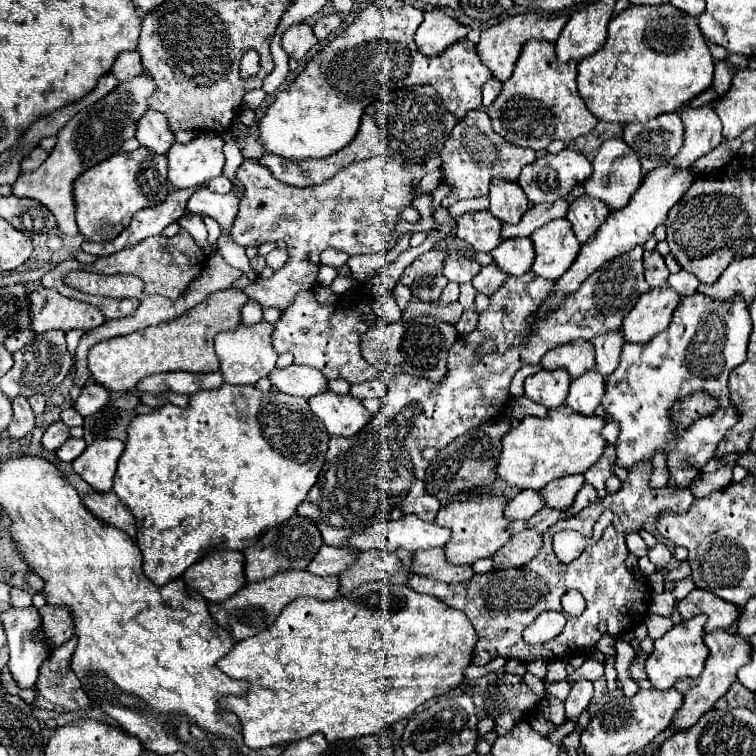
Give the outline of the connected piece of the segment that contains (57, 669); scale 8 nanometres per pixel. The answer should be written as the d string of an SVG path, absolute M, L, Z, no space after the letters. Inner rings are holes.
M76 637L62 643L58 649L50 651L48 659L40 667L40 677L36 683L38 695L34 703L40 709L68 713L78 709L90 709L90 699L82 691L78 677L70 669L70 659L76 649Z

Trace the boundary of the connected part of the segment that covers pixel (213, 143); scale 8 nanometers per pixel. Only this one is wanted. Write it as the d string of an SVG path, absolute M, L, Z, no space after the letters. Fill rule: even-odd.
M202 133L190 143L174 143L168 157L168 181L176 189L196 187L222 175L224 153L218 133Z

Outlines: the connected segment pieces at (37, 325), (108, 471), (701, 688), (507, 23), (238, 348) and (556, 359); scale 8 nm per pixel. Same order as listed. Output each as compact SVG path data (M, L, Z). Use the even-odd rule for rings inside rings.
M36 287L30 293L30 329L38 335L50 329L88 331L102 323L104 317L94 305L64 297L46 287Z
M98 439L74 459L74 471L96 491L110 491L112 477L116 473L118 459L124 451L124 443L118 439Z
M716 629L704 635L704 643L710 649L710 655L706 659L706 667L704 667L704 675L696 677L696 679L682 679L674 685L674 689L678 689L684 695L684 705L680 707L680 711L676 713L676 719L672 723L672 727L676 731L684 731L686 727L694 725L704 713L708 713L714 703L726 695L726 691L730 689L730 685L736 681L736 671L750 663L750 643L744 637L738 637L738 633L730 633L724 629Z
M528 11L528 13L518 13L518 15L512 15L512 17L506 17L500 23L496 23L496 25L492 25L492 27L482 31L480 43L476 45L478 55L480 55L482 63L492 71L492 75L496 79L506 81L512 75L512 71L514 71L514 65L518 61L522 45L528 39L556 41L558 33L566 25L566 21L568 21L566 15L546 15L546 13L538 13L538 11ZM550 21L554 21L554 23L550 23Z
M260 321L256 325L244 325L240 323L232 331L222 331L214 339L216 355L220 359L220 371L224 375L224 381L230 385L254 385L258 379L266 377L274 367L278 353L274 353L270 333L274 331L274 325L268 321Z
M570 341L566 345L556 345L542 357L542 365L548 371L566 369L572 379L578 379L582 373L594 367L594 349L590 341Z

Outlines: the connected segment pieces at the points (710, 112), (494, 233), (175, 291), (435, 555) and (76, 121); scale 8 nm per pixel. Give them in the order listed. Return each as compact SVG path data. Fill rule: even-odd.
M684 105L682 113L680 113L680 119L684 123L684 145L678 151L678 155L674 155L668 163L674 165L676 169L688 169L696 159L700 159L702 155L710 153L712 149L716 149L722 143L722 133L720 133L722 125L720 125L720 119L714 113L714 109L708 107L708 105L706 107L698 107L698 109L694 109L690 105Z
M468 211L456 219L458 237L470 243L478 253L490 253L502 239L502 223L490 211Z
M178 231L178 235L170 237L170 239L162 237L162 235L148 237L134 247L122 249L122 251L118 251L114 255L108 255L108 257L100 257L94 265L84 265L76 259L68 259L64 263L70 263L70 269L96 271L96 273L102 273L102 275L116 275L116 273L136 275L144 281L144 293L146 295L164 295L164 297L176 301L188 289L190 281L196 279L198 273L202 271L202 265L206 263L206 255L188 231Z
M440 547L416 551L410 573L430 577L436 581L444 581L444 583L462 583L472 577L470 567L446 563L446 557L442 557L442 555L444 555L444 551Z
M142 73L132 81L120 83L110 95L100 99L96 105L82 109L76 113L58 133L58 143L48 155L48 159L30 173L22 173L18 181L12 185L14 195L28 197L40 201L50 213L56 217L58 231L62 235L78 235L78 225L74 219L74 199L72 199L72 183L76 177L80 177L84 171L94 167L96 163L112 157L120 151L122 143L130 137L134 137L134 129L138 119L148 109L148 97L154 93L154 81Z

